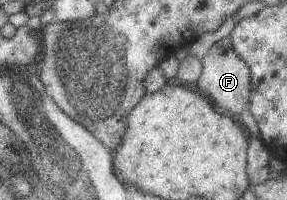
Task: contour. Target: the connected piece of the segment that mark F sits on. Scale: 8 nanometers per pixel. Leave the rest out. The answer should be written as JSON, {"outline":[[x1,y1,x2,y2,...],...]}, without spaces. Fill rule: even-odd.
{"outline":[[231,36,214,43,202,58,202,74,197,87,214,103,215,107,239,120,239,115,250,109,252,79,249,66,233,49]]}

